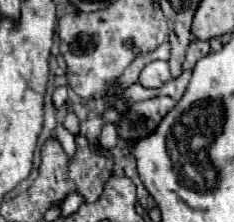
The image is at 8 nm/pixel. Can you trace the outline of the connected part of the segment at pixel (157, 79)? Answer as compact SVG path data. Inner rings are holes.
M152 61L142 69L138 83L142 87L148 87L148 89L158 89L170 79L172 77L170 77L170 71L168 71L168 63L166 61Z

